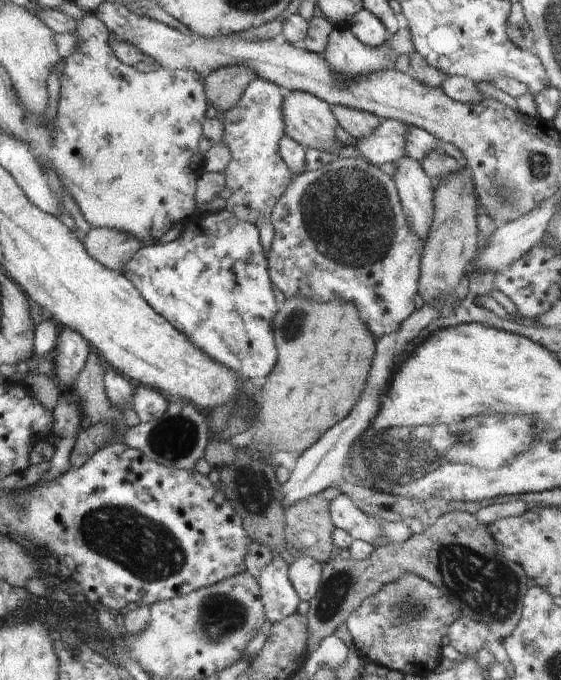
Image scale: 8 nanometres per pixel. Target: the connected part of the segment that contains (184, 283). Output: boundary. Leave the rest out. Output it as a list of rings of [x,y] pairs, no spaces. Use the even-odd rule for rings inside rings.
[[[226,209],[213,214],[193,215],[185,226],[174,241],[140,248],[124,266],[124,276],[164,320],[168,320],[208,358],[234,370],[238,378],[267,378],[277,362],[274,316],[278,306],[258,229]]]

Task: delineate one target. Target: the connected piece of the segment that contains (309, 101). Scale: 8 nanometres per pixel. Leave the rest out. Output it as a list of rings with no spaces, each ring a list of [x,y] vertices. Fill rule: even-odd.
[[[289,91],[289,94],[283,97],[282,114],[284,114],[284,124],[286,124],[285,134],[288,134],[292,140],[296,140],[306,150],[315,148],[320,152],[334,153],[337,122],[332,114],[331,105],[310,93]]]

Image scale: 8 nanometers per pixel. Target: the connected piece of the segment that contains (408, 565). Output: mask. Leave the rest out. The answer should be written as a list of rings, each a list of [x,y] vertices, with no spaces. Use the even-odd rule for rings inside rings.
[[[466,511],[444,513],[430,526],[426,526],[421,533],[413,534],[404,542],[392,542],[376,547],[372,554],[364,560],[348,559],[336,555],[321,565],[322,580],[317,587],[316,596],[309,602],[307,613],[306,652],[308,657],[320,646],[322,640],[334,635],[337,628],[345,624],[350,613],[358,610],[366,598],[374,596],[384,584],[398,580],[400,574],[404,572],[410,572],[434,584],[440,590],[440,594],[458,608],[460,617],[468,616],[480,624],[486,624],[490,628],[492,637],[501,641],[510,636],[516,628],[522,614],[524,597],[529,589],[526,584],[527,574],[522,567],[508,560],[506,556],[500,555],[496,542],[494,542],[494,536],[488,530],[488,525],[480,524],[475,515]]]

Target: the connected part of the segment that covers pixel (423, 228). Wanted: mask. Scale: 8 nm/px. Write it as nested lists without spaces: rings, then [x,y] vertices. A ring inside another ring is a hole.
[[[408,155],[402,156],[395,164],[393,179],[406,216],[406,224],[424,242],[428,238],[435,206],[435,189],[431,177],[418,160]]]

